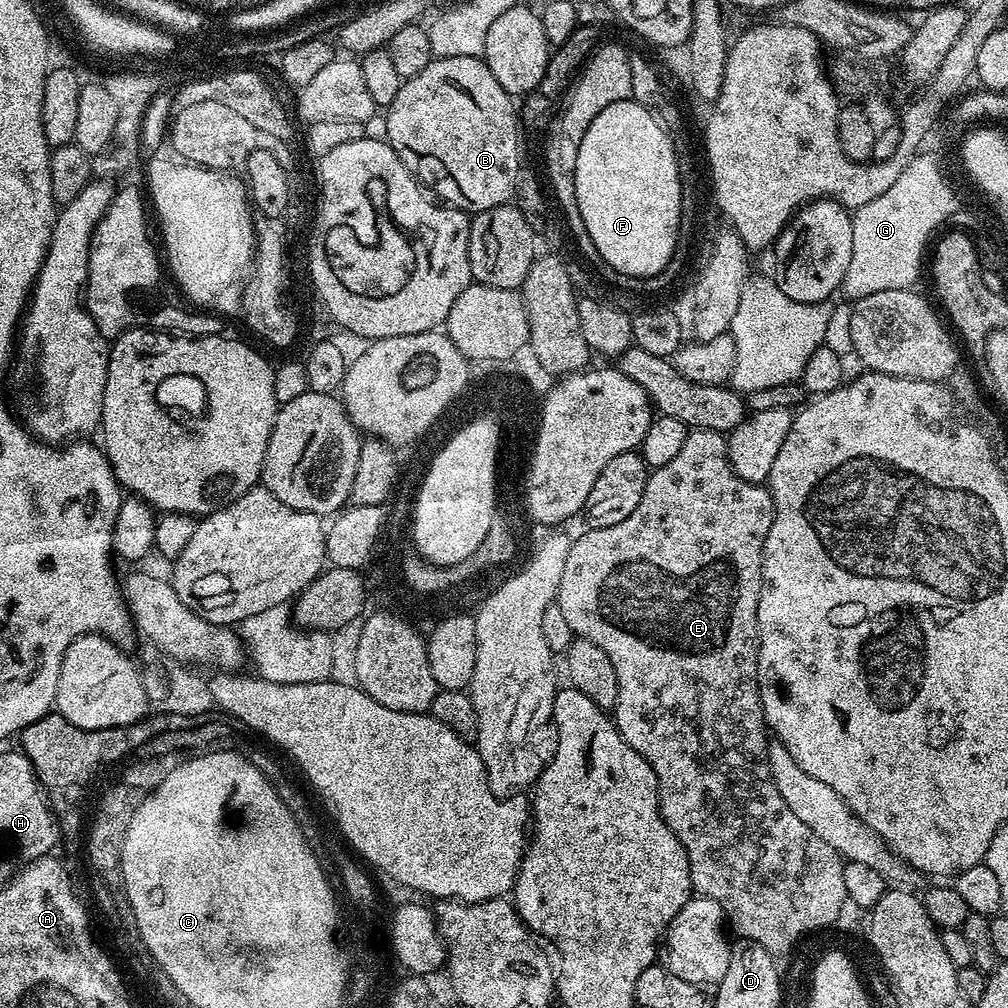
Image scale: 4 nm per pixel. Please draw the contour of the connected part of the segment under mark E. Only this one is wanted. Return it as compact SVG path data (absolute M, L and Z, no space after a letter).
M693 428L688 433L686 443L678 455L666 466L649 471L646 490L638 506L627 518L622 518L618 526L609 528L588 528L577 540L568 546L566 566L562 566L562 578L558 582L555 604L562 610L570 630L579 639L594 642L598 650L606 650L610 666L618 678L618 698L614 709L614 723L631 748L638 750L642 758L654 770L660 795L660 813L670 826L670 830L682 842L682 850L690 862L692 891L697 896L714 898L722 906L727 927L741 940L749 940L762 946L767 952L774 953L788 949L788 945L800 936L804 929L824 924L836 914L836 909L845 911L848 895L846 885L842 882L842 870L845 861L834 850L805 826L786 806L768 765L769 733L764 723L764 711L760 701L758 686L758 633L756 615L764 561L764 543L766 534L774 522L774 502L772 494L764 484L751 484L732 469L728 461L728 442L723 432Z

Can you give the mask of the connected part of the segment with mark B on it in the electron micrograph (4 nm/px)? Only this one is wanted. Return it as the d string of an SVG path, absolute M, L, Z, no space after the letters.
M481 57L433 58L426 70L407 77L401 83L398 98L394 98L394 102L386 109L386 115L389 124L388 145L396 151L398 158L402 158L417 181L425 189L433 188L437 192L435 195L445 205L475 214L513 199L522 176L522 125L513 97L502 90L502 86L498 86L498 78L490 74L488 65Z

